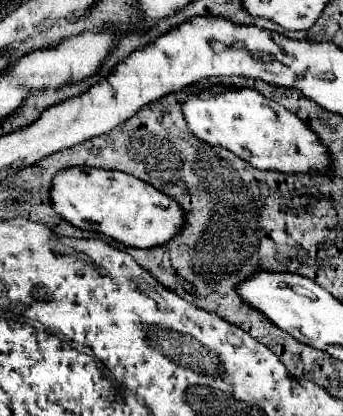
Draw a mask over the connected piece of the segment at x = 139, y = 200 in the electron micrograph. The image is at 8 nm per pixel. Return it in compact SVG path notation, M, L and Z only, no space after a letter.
M69 168L61 170L53 178L51 200L69 224L81 230L93 230L105 234L131 248L155 248L173 240L185 224L185 210L167 194L159 192L151 184L119 172L101 168Z

